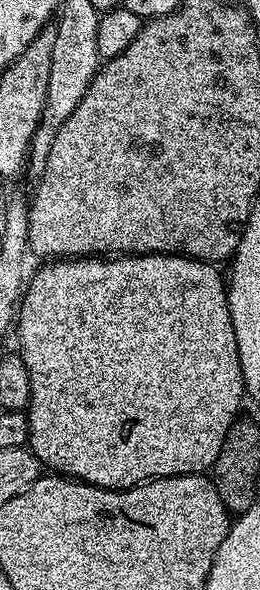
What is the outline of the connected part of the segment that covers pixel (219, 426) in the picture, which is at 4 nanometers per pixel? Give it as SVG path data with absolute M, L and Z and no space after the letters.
M128 254L125 256L91 256L77 260L50 260L34 274L34 279L27 281L18 313L16 315L16 330L18 328L17 353L21 355L24 367L28 370L28 380L31 384L31 396L29 407L25 411L26 419L30 425L29 450L38 457L39 463L46 466L47 471L58 476L75 479L79 482L87 482L90 486L99 486L105 490L129 490L131 486L140 486L144 482L152 482L155 478L174 478L178 474L200 474L209 471L214 465L216 456L220 456L220 448L224 444L224 436L228 436L228 428L239 417L238 409L244 399L244 387L242 384L242 369L240 368L240 356L236 348L236 332L232 328L232 316L230 305L226 299L227 283L217 265L213 262L201 262L195 258L185 258L182 254Z

